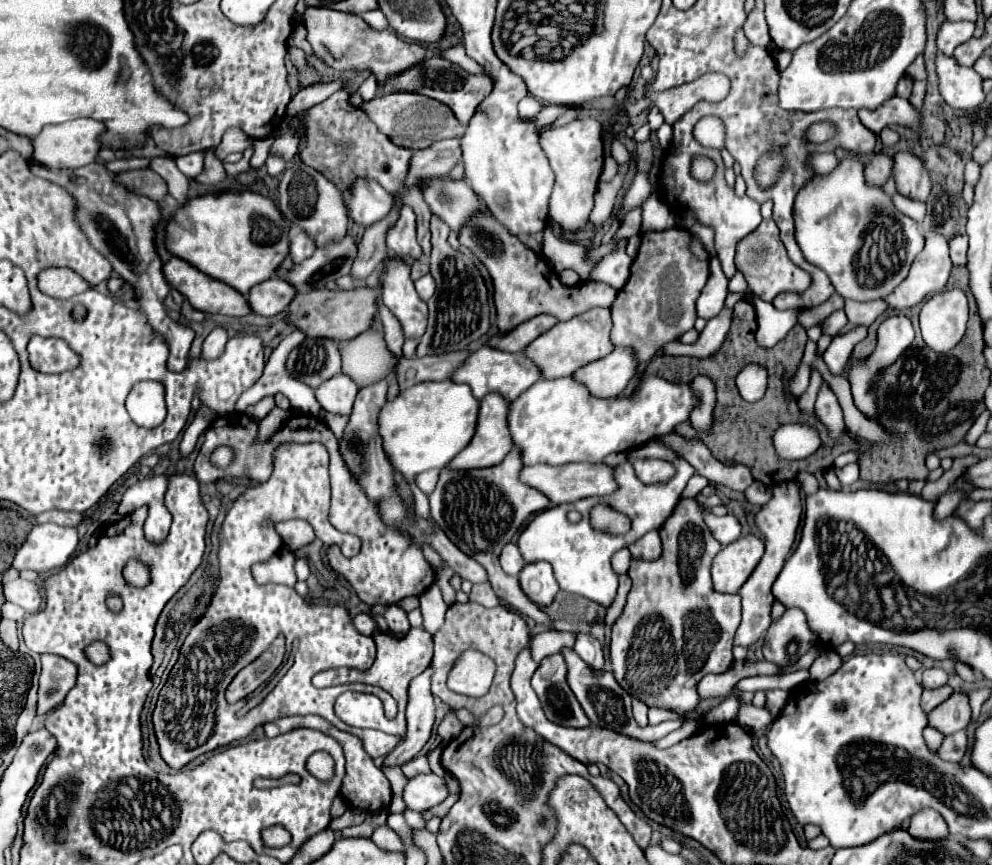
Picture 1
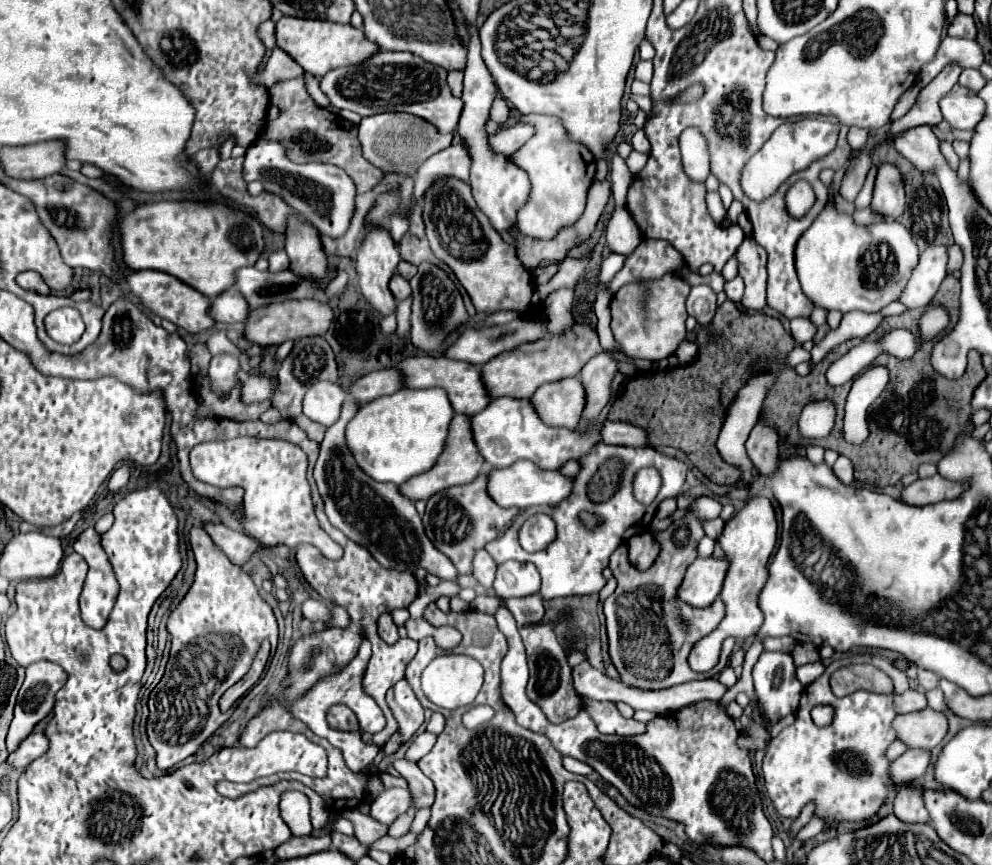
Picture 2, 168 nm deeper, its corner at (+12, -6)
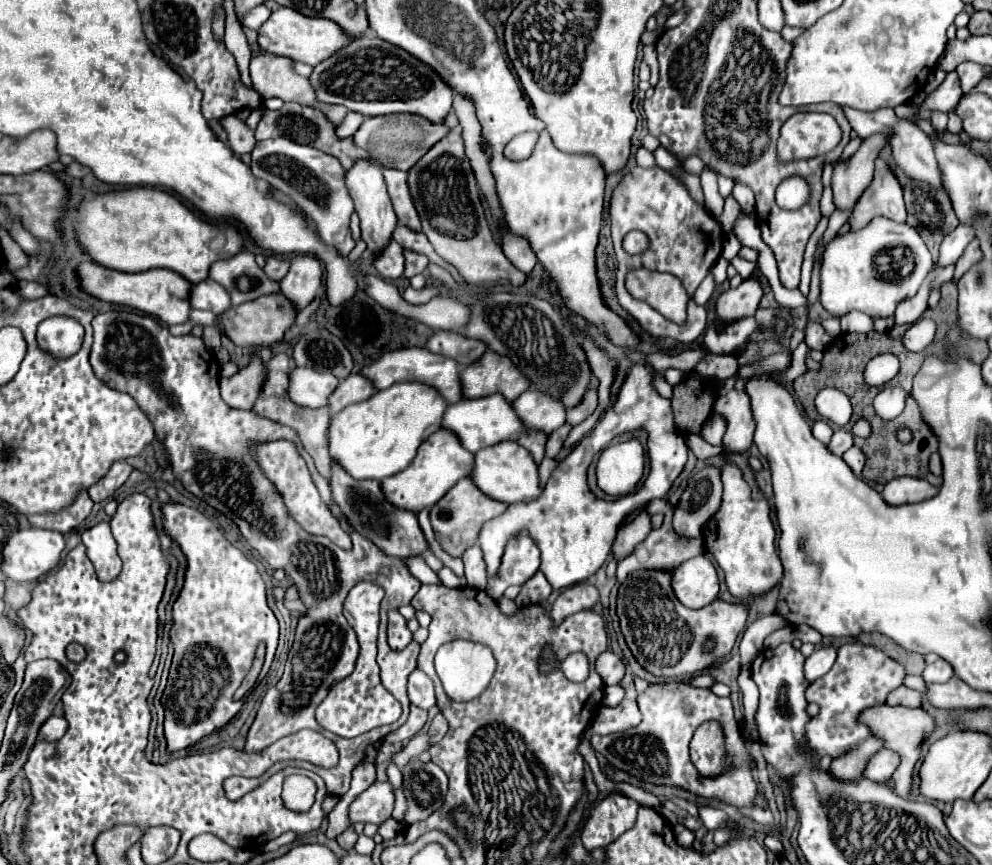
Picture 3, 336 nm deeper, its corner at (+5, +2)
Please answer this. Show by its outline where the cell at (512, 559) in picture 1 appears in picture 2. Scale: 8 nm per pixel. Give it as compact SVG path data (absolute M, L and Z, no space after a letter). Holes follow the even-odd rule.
M478 550L474 556L474 578L482 586L492 586L496 578L496 570L498 570L498 562L486 550Z

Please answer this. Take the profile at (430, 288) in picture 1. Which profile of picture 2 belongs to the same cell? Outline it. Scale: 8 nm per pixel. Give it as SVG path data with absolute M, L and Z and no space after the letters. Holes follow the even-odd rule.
M396 274L396 276L390 280L390 290L392 290L392 294L394 294L394 298L396 298L398 302L402 302L402 300L406 300L406 298L412 296L410 282L408 282L406 278L402 278L400 274Z

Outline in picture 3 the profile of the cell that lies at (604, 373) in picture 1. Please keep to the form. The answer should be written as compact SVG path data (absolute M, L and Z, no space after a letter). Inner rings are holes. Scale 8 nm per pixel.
M535 390L523 392L517 400L513 400L511 408L527 430L551 434L565 422L565 408L561 406L561 402L553 402L551 398L545 398L545 394L537 394Z

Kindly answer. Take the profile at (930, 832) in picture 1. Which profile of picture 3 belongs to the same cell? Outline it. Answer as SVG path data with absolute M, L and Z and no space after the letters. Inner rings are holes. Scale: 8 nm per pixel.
M873 706L873 708L867 708L859 714L859 722L865 724L873 736L881 738L883 740L883 746L897 752L899 758L901 758L901 764L897 766L895 774L893 774L893 780L895 780L895 792L899 796L905 796L909 794L909 788L911 788L911 780L913 780L913 770L915 770L915 764L921 756L921 742L925 736L931 734L935 722L933 718L921 710L921 708L905 708L905 706Z

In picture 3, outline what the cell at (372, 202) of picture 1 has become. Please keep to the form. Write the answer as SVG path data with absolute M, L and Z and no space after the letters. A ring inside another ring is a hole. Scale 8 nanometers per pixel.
M271 138L257 142L251 152L251 170L257 178L269 182L275 190L283 192L291 202L295 202L311 220L315 220L319 238L337 248L343 256L347 256L355 240L351 238L349 218L353 202L345 190L345 170L337 162L337 158L313 148L297 144L289 138Z

